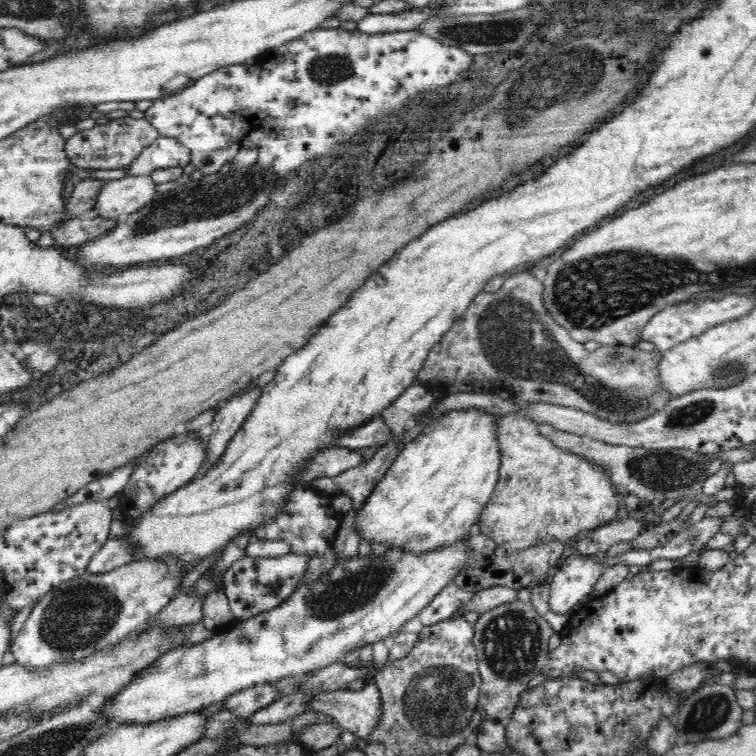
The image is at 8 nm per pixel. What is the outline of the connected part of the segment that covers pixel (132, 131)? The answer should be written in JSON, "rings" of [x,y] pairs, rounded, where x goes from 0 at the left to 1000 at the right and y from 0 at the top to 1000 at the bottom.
{"rings":[[[172,152],[152,156],[143,164],[124,167],[122,172],[101,175],[87,185],[86,200],[98,220],[119,225],[167,225],[185,201],[210,181],[210,175],[193,156],[175,156]]]}

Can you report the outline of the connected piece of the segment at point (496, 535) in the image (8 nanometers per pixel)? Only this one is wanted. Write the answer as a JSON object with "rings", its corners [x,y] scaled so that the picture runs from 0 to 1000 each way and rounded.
{"rings":[[[688,548],[665,549],[655,567],[663,615],[649,660],[631,692],[634,705],[668,729],[693,729],[733,714],[747,720],[770,702],[816,687],[821,659],[812,652],[803,622],[733,590],[714,574],[709,558]]]}

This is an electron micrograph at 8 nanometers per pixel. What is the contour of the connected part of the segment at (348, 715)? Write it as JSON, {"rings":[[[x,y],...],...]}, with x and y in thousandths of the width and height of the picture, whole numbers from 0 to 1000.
{"rings":[[[485,902],[480,911],[462,914],[458,910],[418,917],[406,931],[406,939],[427,942],[455,964],[467,968],[472,978],[484,978],[504,948],[504,921],[495,902]]]}

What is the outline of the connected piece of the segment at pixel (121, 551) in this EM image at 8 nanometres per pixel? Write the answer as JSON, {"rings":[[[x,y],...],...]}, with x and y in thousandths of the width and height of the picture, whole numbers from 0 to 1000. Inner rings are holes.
{"rings":[[[161,712],[159,714],[144,714],[143,713],[140,720],[138,720],[138,724],[132,725],[132,728],[127,730],[127,733],[122,735],[122,738],[119,739],[119,746],[116,746],[114,758],[131,759],[131,758],[147,757],[148,754],[152,754],[153,751],[159,751],[161,749],[165,749],[167,746],[175,745],[175,737],[177,734],[180,734],[180,737],[184,737],[181,735],[181,733],[179,733],[181,728],[176,728],[176,726],[177,724],[175,724],[175,718],[169,716],[169,712]]]}

